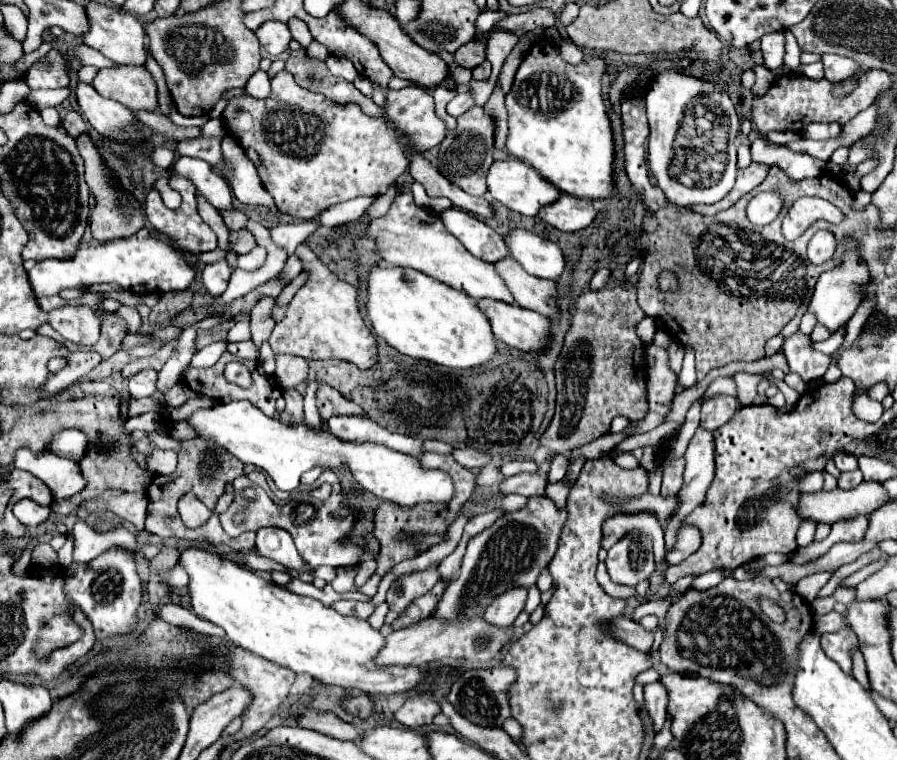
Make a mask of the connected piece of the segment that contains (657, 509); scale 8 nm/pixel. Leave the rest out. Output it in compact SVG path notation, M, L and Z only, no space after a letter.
M643 494L641 498L635 498L631 502L627 502L623 506L623 512L641 512L641 510L651 510L653 514L657 514L657 518L663 522L663 528L665 528L665 522L667 518L675 512L675 496L671 498L663 498L663 496L651 496L651 494Z

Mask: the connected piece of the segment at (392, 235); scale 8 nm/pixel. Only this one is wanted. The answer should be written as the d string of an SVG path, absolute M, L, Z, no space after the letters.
M399 192L389 208L389 212L381 218L373 218L365 230L357 232L355 234L357 242L363 244L363 242L373 242L375 244L375 252L379 254L379 258L387 264L387 266L409 266L409 268L415 268L447 286L453 286L457 290L463 290L465 294L469 294L471 298L495 298L495 300L503 300L503 302L513 302L513 296L511 292L507 290L505 282L499 278L499 274L495 272L493 264L489 262L483 262L479 258L475 258L451 232L445 230L441 218L437 214L431 214L423 208L419 208L413 200L413 194L411 192Z

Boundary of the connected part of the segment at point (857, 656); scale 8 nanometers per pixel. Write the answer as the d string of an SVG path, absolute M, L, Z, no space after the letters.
M853 652L853 678L865 688L865 690L871 690L871 684L869 684L869 678L867 678L867 668L865 668L865 660L861 656L861 652Z

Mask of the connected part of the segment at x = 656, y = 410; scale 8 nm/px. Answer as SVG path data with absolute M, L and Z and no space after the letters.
M649 344L647 354L655 358L655 366L649 368L649 372L647 372L649 414L637 426L637 432L653 430L667 418L667 414L671 410L671 402L675 398L675 388L677 388L677 376L667 366L667 352L663 348L657 348L655 344Z

